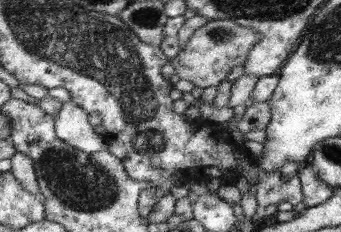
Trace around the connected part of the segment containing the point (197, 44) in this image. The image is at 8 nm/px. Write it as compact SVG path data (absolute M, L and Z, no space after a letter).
M211 20L190 36L184 50L171 60L180 79L187 79L196 87L216 87L223 83L226 75L236 67L246 63L250 52L260 41L255 29L239 25L231 20Z

